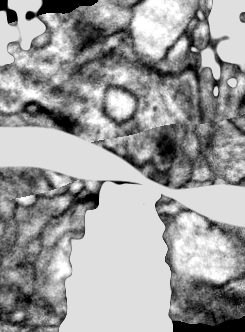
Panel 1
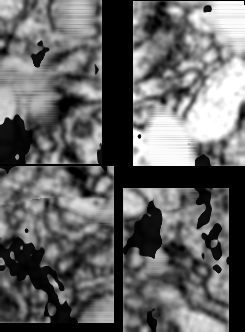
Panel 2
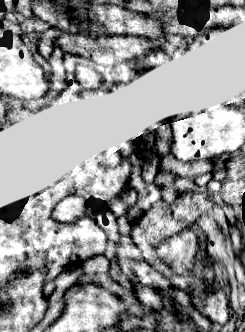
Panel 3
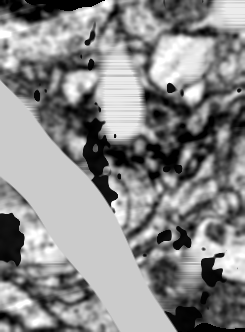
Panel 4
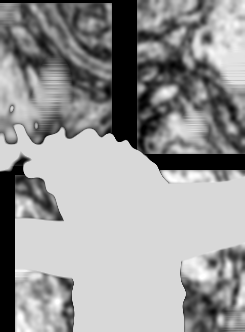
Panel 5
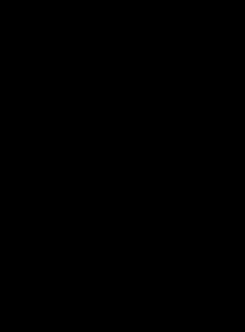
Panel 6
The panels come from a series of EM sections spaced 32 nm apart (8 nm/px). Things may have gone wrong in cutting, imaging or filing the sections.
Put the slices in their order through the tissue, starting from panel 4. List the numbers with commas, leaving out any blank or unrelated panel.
4, 5, 1, 2, 3

